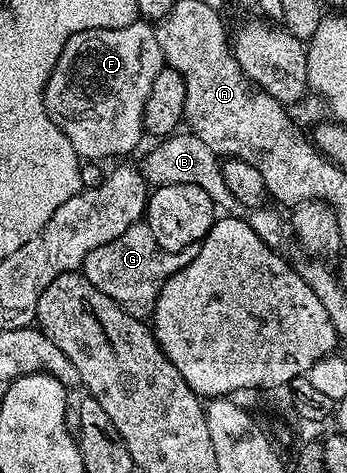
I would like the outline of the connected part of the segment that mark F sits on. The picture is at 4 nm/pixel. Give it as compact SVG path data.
M136 21L124 27L73 33L73 37L65 41L65 49L61 49L61 57L57 57L53 73L49 73L49 81L43 90L45 109L61 133L69 137L69 145L73 145L80 160L100 161L127 155L145 139L145 101L149 97L149 88L153 86L153 77L157 77L164 66L161 45L157 45L155 29L150 22Z

